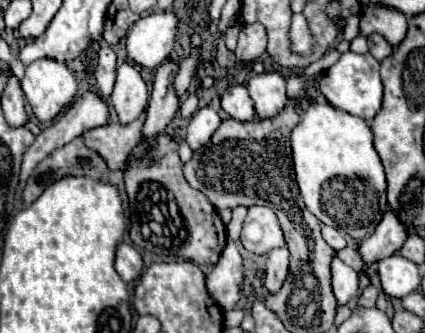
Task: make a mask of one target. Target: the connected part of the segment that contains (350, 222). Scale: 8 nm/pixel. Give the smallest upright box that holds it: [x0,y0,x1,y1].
[290,103,388,239]

